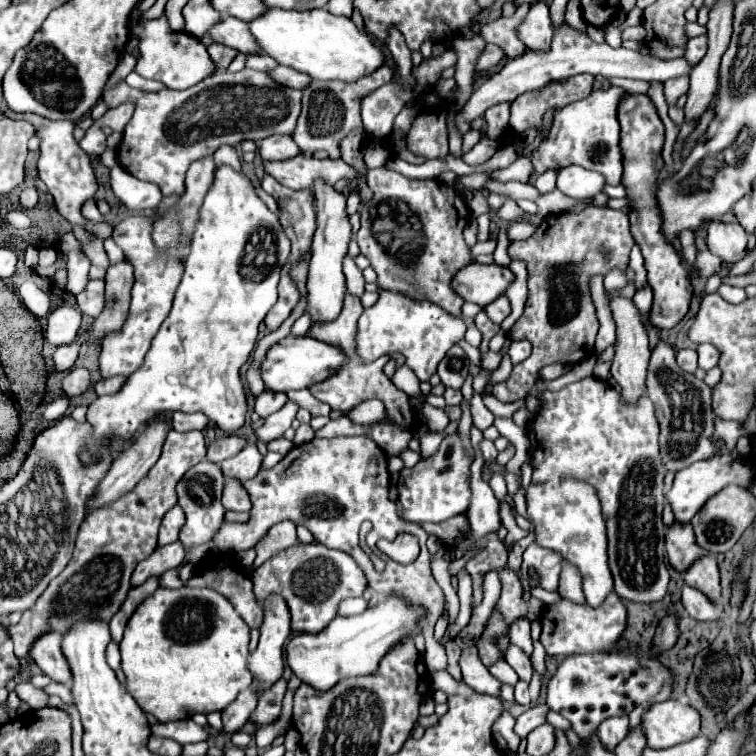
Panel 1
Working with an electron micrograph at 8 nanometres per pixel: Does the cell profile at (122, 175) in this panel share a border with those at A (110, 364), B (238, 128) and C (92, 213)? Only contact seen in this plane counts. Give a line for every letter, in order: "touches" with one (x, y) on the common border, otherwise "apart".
A: touches (142, 212)
B: touches (142, 179)
C: apart

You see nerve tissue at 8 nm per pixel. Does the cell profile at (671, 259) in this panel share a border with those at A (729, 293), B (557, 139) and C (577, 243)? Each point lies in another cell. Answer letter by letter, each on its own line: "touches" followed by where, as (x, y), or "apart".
A: apart
B: touches (620, 135)
C: touches (629, 229)

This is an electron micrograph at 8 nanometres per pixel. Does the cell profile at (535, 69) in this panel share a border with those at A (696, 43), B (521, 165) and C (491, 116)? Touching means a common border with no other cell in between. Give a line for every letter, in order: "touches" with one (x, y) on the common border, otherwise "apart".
A: touches (688, 60)
B: apart
C: touches (494, 105)

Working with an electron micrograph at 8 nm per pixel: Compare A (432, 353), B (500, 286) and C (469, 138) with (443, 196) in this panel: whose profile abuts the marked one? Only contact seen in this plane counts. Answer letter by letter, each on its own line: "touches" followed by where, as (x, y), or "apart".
A: touches (422, 300)
B: touches (450, 282)
C: apart

